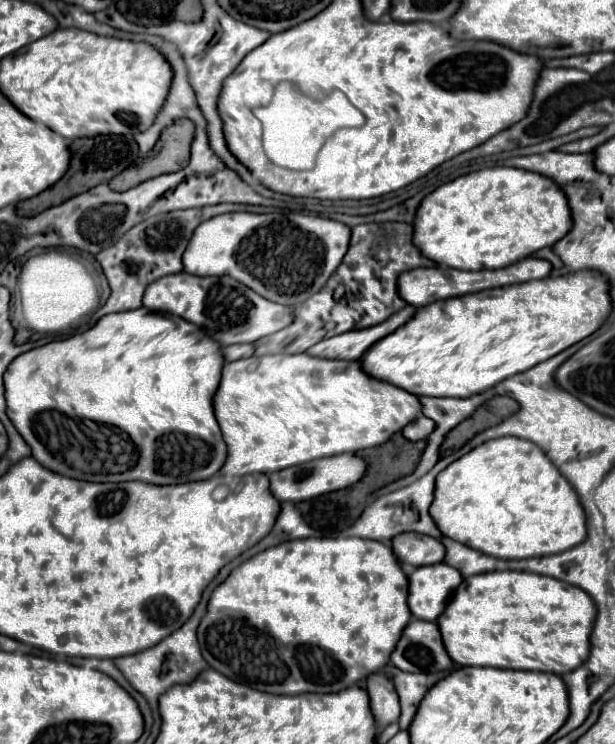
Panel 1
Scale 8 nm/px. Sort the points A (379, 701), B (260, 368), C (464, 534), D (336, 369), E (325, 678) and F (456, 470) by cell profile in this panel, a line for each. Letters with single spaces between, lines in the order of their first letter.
A
B D
C F
E

